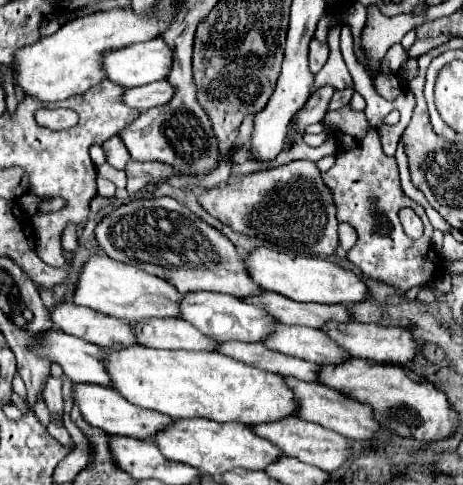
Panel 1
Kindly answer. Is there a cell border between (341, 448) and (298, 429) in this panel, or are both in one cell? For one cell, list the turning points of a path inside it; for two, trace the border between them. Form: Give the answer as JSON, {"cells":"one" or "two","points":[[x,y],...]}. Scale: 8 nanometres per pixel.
{"cells":"one","points":[[336,440]]}

